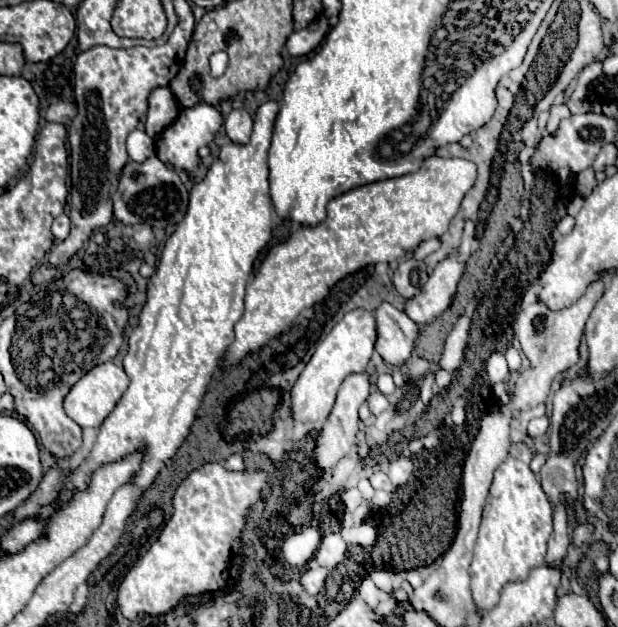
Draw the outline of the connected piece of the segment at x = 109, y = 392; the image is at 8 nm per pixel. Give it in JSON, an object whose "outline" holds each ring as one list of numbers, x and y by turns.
{"outline":[[104,362,96,368,92,368,90,372,86,372,74,384,74,388,70,390,70,394,64,400,64,410,80,428,98,428,104,422,104,418,112,412,112,408,118,404,118,400,122,398,126,388,128,388,126,372,112,362]]}

